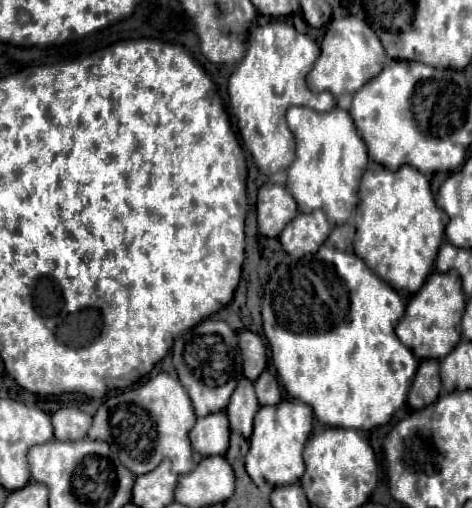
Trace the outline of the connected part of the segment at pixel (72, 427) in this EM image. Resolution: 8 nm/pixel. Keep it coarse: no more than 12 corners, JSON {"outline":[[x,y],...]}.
{"outline":[[76,407],[52,413],[58,441],[86,437],[92,417]]}

